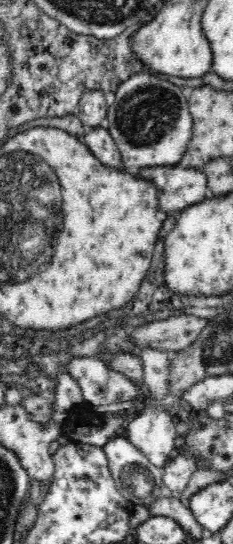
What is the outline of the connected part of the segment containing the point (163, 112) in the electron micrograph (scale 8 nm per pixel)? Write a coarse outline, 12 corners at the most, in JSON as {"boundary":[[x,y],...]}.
{"boundary":[[146,70],[100,126],[129,169],[177,165],[193,120],[182,89]]}

